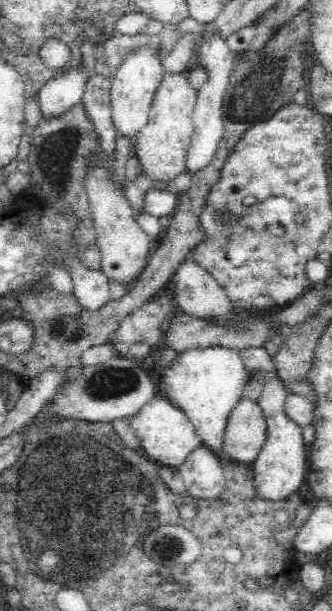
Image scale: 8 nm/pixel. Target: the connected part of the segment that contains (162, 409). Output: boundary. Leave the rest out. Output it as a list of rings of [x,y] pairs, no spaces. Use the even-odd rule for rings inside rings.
[[[164,395],[155,396],[129,419],[131,428],[141,441],[141,452],[145,458],[155,464],[178,468],[185,462],[187,456],[190,456],[190,453],[202,444],[189,417]]]

